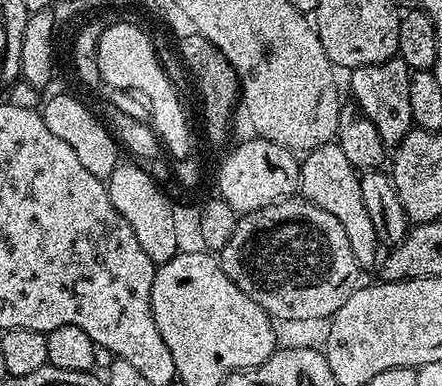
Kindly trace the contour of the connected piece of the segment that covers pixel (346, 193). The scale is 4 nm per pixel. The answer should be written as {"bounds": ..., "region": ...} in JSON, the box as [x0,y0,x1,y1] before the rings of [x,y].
{"bounds":[299,143,379,271],"region":[[[335,143],[320,145],[308,150],[300,158],[301,184],[299,193],[304,200],[311,202],[315,207],[327,211],[343,227],[347,235],[347,244],[351,247],[351,255],[355,255],[358,270],[365,271],[378,264],[379,242],[375,235],[375,227],[371,218],[367,216],[367,207],[363,204],[363,191],[359,191],[361,173],[348,161],[347,155]]]}

